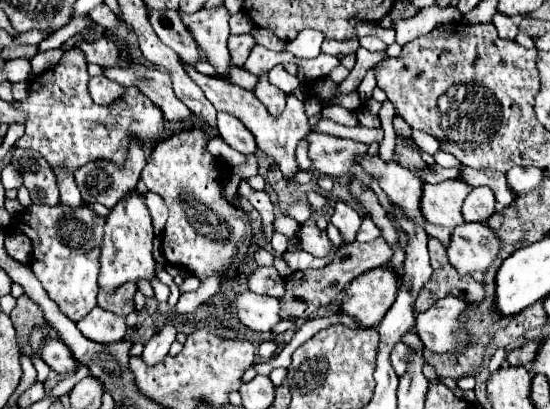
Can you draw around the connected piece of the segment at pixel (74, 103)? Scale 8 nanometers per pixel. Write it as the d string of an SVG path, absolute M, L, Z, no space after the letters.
M78 47L68 49L62 59L48 71L36 75L28 85L28 97L18 103L26 113L26 133L16 141L24 149L38 151L52 169L64 167L76 171L90 161L112 161L124 165L128 147L136 141L144 151L152 151L166 133L166 119L138 87L124 87L124 93L110 105L98 105L88 93L88 63Z

